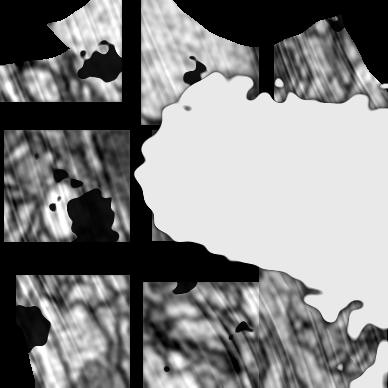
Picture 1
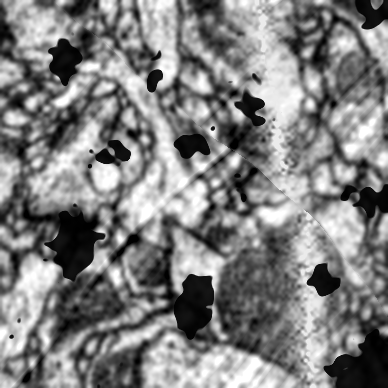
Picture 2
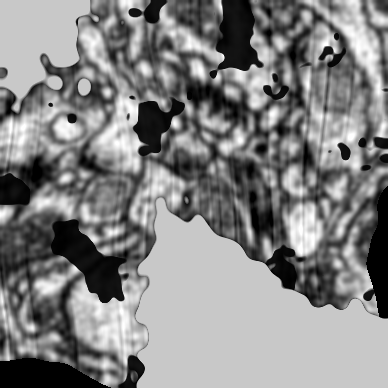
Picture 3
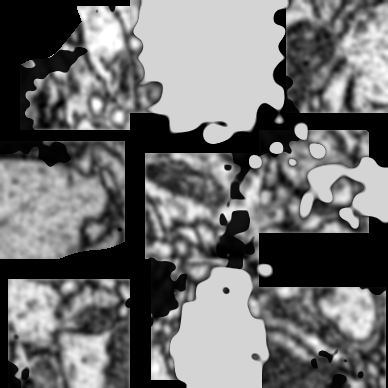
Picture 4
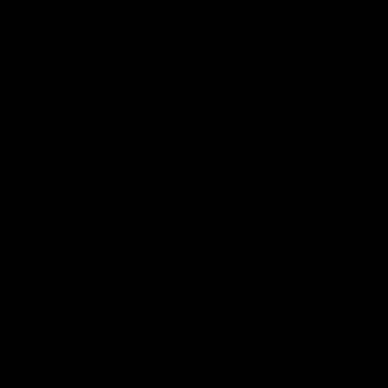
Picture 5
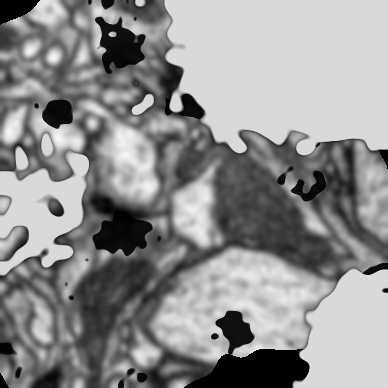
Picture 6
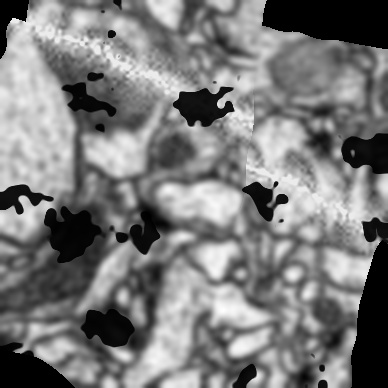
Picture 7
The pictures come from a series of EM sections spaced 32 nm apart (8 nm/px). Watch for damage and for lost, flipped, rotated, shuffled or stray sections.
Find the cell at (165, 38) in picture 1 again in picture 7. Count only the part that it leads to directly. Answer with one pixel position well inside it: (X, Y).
(24, 145)

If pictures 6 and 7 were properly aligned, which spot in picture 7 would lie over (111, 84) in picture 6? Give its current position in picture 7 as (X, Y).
(248, 225)

